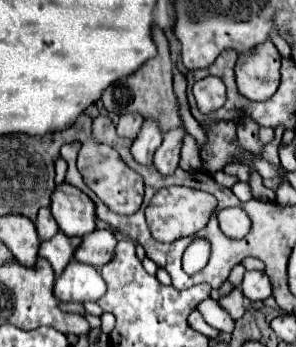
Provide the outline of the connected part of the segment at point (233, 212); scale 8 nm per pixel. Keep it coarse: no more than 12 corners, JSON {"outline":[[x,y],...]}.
{"outline":[[238,207],[218,211],[222,233],[246,237],[252,227],[246,211]]}

